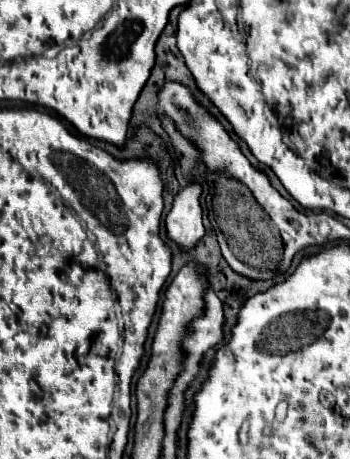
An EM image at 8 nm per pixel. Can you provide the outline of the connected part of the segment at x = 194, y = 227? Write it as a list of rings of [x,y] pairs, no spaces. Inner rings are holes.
[[[199,182],[183,186],[173,200],[171,212],[167,214],[167,220],[165,220],[167,234],[181,248],[193,248],[197,244],[197,240],[205,234],[203,224],[201,224],[203,210],[199,204],[201,192],[203,192],[203,188]]]

